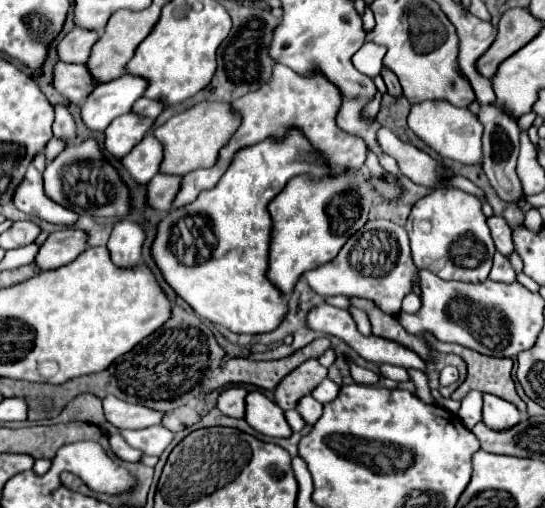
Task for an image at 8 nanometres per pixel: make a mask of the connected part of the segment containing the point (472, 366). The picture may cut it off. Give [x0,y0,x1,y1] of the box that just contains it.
[425,336,527,416]

